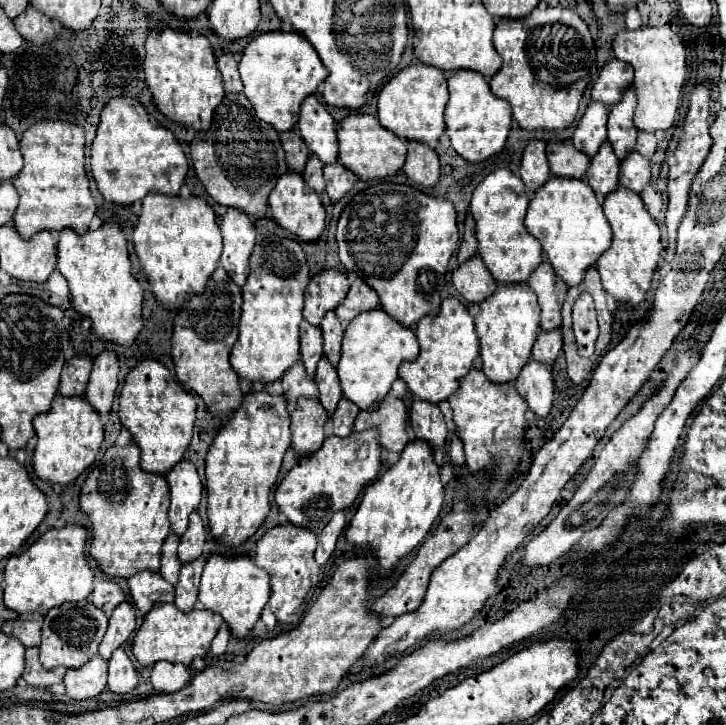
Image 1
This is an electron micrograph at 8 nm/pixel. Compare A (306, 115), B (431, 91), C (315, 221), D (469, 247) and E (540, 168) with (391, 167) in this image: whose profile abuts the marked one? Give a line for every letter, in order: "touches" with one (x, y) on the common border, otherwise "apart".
A: touches (337, 142)
B: touches (390, 130)
C: apart
D: apart
E: apart

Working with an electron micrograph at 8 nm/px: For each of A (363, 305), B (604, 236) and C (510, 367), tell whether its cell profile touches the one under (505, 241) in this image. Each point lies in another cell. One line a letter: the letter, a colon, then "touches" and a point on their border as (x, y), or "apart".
A: apart
B: touches (532, 234)
C: touches (512, 283)

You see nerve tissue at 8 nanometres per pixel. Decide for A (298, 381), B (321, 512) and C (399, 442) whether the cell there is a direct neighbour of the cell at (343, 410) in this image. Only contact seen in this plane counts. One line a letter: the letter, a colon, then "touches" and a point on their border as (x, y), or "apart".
A: apart
B: touches (342, 436)
C: touches (354, 420)

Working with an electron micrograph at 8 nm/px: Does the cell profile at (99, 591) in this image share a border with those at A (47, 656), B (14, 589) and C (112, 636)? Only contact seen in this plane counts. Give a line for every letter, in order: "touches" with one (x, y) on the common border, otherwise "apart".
A: touches (98, 608)
B: touches (92, 588)
C: touches (115, 607)

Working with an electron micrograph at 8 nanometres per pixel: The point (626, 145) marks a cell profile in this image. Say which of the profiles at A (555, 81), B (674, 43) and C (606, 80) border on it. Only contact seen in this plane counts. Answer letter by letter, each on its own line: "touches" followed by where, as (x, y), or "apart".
A: apart
B: touches (635, 109)
C: touches (621, 97)

